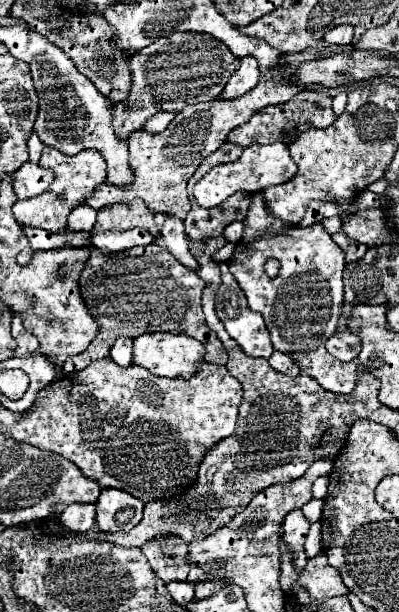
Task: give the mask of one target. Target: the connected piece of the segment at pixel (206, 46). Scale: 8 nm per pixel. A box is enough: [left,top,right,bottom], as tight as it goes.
[112,32,240,140]

